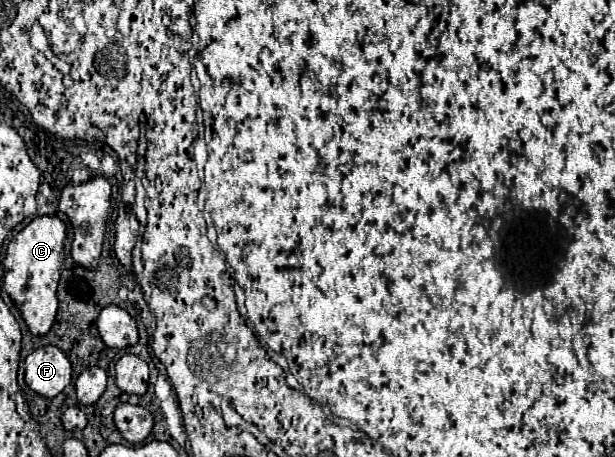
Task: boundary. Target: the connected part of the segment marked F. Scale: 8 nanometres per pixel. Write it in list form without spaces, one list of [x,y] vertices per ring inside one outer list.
[[[48,345],[32,351],[26,361],[26,383],[42,397],[56,397],[72,379],[72,365],[62,349]]]

